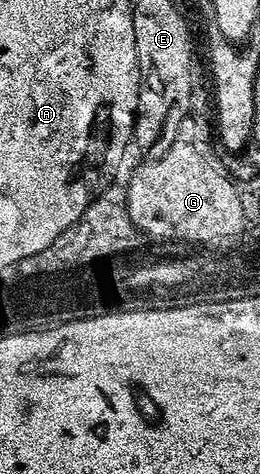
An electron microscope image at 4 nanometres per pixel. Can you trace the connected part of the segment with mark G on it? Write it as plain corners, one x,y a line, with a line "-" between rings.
189,117
181,121
181,129
177,129
177,137
169,149
156,159
148,158
131,175
131,180
125,183
127,188
127,208
129,217
133,221
154,231
156,235
187,236
187,239
211,239
216,235
227,235
239,230
241,208
239,207
239,193
236,180
231,178
225,169
220,152
213,142
212,132
196,117

